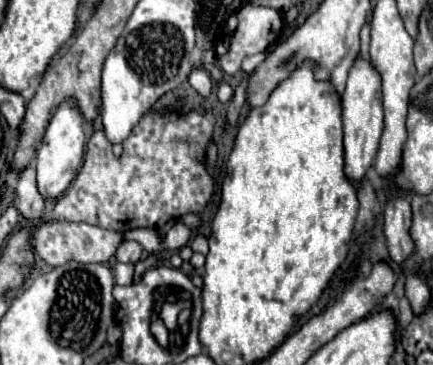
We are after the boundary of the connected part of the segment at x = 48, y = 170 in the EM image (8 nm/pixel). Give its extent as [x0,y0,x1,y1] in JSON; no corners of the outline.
[36,99,86,199]

